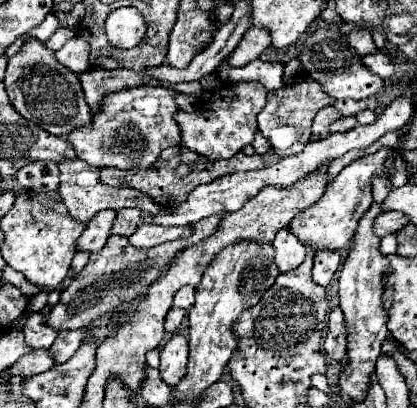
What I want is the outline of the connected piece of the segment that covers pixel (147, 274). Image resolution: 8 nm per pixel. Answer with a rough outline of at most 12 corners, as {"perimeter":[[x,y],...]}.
{"perimeter":[[225,214],[191,224],[189,238],[147,250],[111,234],[45,316],[83,328],[149,286]]}

